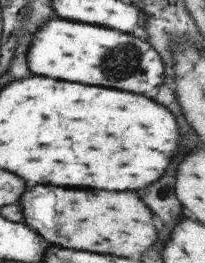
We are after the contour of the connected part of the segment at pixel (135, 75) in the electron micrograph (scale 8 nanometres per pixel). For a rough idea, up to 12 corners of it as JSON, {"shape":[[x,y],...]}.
{"shape":[[55,17],[33,34],[33,74],[135,94],[163,84],[131,33]]}

